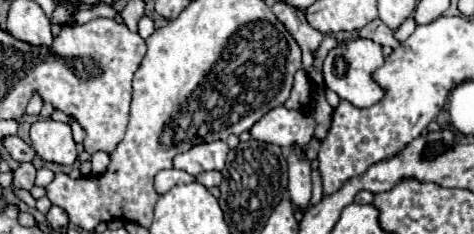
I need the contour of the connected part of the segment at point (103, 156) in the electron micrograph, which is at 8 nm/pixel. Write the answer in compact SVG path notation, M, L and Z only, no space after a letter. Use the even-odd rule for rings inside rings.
M98 151L92 155L91 164L92 164L92 174L93 176L102 175L110 162L109 155L105 152Z

